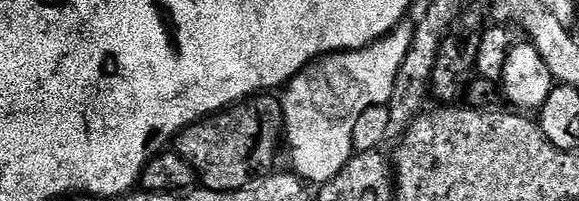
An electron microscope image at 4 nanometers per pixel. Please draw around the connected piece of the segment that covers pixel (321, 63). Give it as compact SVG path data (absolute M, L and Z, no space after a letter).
M401 24L391 34L361 50L323 55L310 62L288 83L286 94L280 100L284 136L290 146L293 171L304 181L324 185L353 156L353 134L358 118L367 108L391 103L394 82L409 51L413 33L411 25Z

